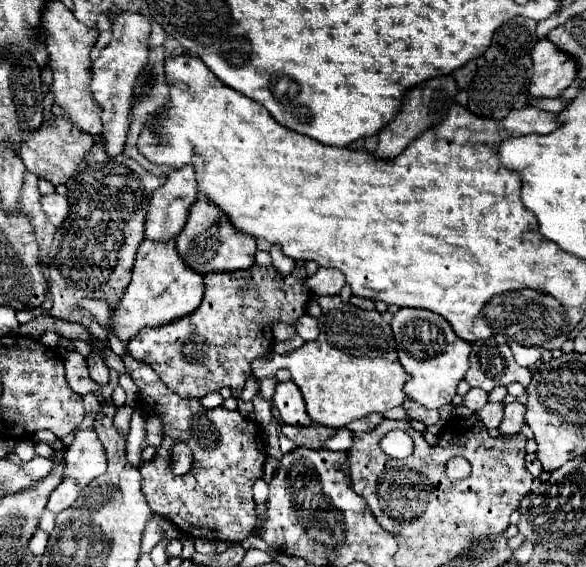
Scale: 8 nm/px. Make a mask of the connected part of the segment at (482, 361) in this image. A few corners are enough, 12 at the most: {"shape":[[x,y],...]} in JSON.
{"shape":[[493,338],[473,342],[465,380],[491,392],[531,382],[511,348]]}

